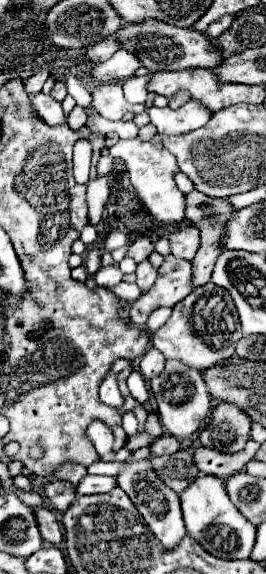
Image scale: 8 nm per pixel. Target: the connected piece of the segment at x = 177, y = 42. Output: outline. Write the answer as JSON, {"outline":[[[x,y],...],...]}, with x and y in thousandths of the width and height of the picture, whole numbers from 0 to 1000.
{"outline":[[[538,35],[515,42],[455,42],[455,49],[425,59],[425,66],[470,84],[477,91],[500,91],[530,111],[568,122],[688,122],[688,118],[808,118],[838,94],[778,70],[771,59],[726,52],[726,49],[665,49],[598,35]]]}

